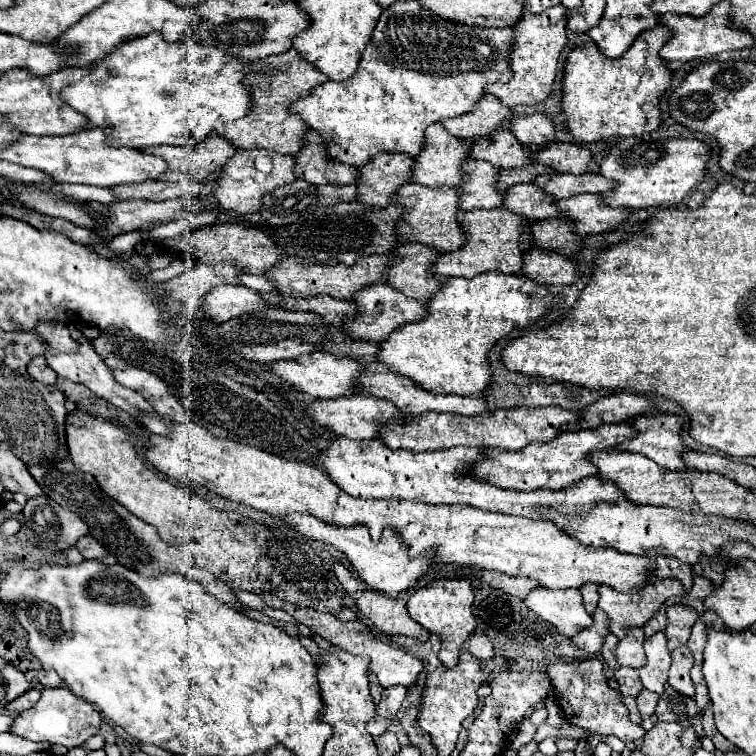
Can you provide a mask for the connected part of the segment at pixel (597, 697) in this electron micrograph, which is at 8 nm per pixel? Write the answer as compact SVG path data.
M596 657L584 659L584 661L574 661L574 663L554 663L554 667L550 667L546 671L556 687L556 699L560 703L560 707L564 709L564 717L568 719L568 723L582 727L588 731L588 735L614 735L622 741L636 741L644 737L644 727L642 725L634 725L628 719L628 709L620 699L620 691L610 689L608 681L602 673L602 663Z

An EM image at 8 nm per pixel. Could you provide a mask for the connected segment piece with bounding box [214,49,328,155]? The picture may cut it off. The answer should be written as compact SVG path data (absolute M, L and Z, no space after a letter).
M294 49L266 59L254 59L244 67L242 79L242 85L246 85L252 93L250 113L240 119L240 125L222 125L214 133L222 135L222 139L230 139L236 149L268 149L282 155L296 155L302 149L302 133L308 127L298 115L288 113L288 105L326 81L328 77L304 61Z

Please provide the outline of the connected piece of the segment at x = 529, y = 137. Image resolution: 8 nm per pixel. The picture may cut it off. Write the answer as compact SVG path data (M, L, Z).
M544 113L514 115L512 121L506 125L506 129L512 131L518 143L526 147L546 147L550 141L554 141L556 133L552 119Z

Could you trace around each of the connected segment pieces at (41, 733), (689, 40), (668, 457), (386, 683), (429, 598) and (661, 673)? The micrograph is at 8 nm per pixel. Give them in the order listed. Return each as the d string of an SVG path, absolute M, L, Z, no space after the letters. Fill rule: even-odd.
M56 687L56 689L44 689L40 701L14 717L12 733L32 739L32 741L48 741L52 745L64 745L66 749L80 747L88 737L96 735L100 729L100 715L94 709L92 703L76 697L70 689Z
M720 1L708 11L708 15L702 17L692 17L692 15L674 15L666 13L660 15L658 21L660 25L666 25L672 33L670 41L660 49L660 59L664 61L692 61L692 59L704 59L706 55L718 55L722 51L734 51L734 49L744 49L754 45L754 37L746 31L732 29L728 23L728 9L730 5L726 1Z
M668 413L642 415L642 417L634 417L630 423L632 427L636 427L638 435L634 439L626 439L622 447L616 447L618 451L642 453L670 471L684 469L680 415L668 415Z
M312 611L312 613L290 613L294 615L294 619L306 627L312 629L312 633L320 635L322 639L330 641L332 645L336 647L342 647L346 651L350 651L352 655L366 655L370 657L370 671L378 677L380 685L382 687L392 687L392 685L404 685L404 687L412 687L416 685L418 681L418 675L422 673L424 665L420 659L412 657L410 653L406 653L404 649L400 647L394 647L390 645L388 641L380 639L376 633L370 631L370 627L366 627L362 621L342 621L342 619L336 619L334 615L330 613L318 613L318 611Z
M438 579L422 589L416 589L412 597L408 599L406 607L408 607L410 617L418 621L424 629L428 629L430 633L440 635L442 649L438 657L446 667L456 667L464 641L476 629L476 617L472 613L472 603L474 603L474 593L466 579Z
M660 631L654 637L644 641L646 649L646 667L638 669L638 675L642 679L644 689L654 691L658 695L664 693L664 683L668 681L668 669L670 669L670 651L666 647L666 635Z

